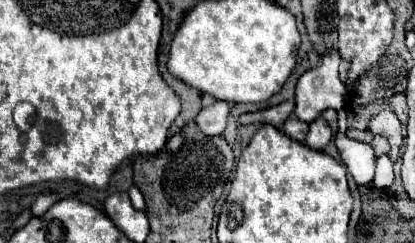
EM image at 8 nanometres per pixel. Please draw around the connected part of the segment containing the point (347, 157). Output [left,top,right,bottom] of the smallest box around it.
[335,133,375,185]

